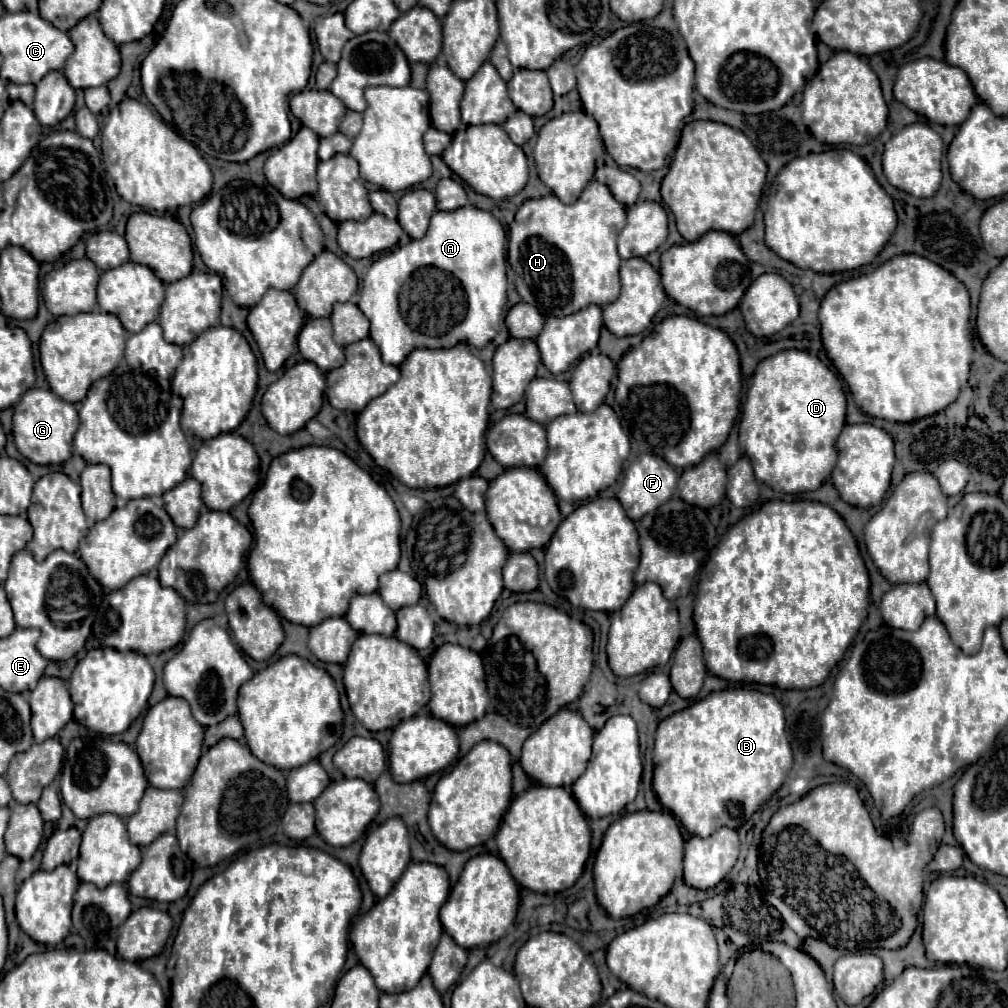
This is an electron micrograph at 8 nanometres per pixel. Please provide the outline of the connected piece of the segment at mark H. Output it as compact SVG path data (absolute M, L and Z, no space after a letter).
M592 180L582 196L574 204L562 204L554 194L538 198L538 200L526 200L518 212L514 222L510 224L508 232L508 264L514 270L516 276L516 290L522 296L526 304L532 304L542 312L542 316L568 316L574 314L590 304L610 304L618 298L620 292L620 256L616 250L616 238L618 232L626 226L626 206L622 206L610 190Z

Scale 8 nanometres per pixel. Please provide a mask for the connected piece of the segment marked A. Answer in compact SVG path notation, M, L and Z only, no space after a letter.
M462 206L454 212L436 210L422 240L410 240L406 246L398 246L374 260L362 280L358 308L370 320L370 338L378 346L382 362L400 366L414 348L452 348L460 342L484 348L498 334L498 324L508 302L504 246L506 232L490 212Z

